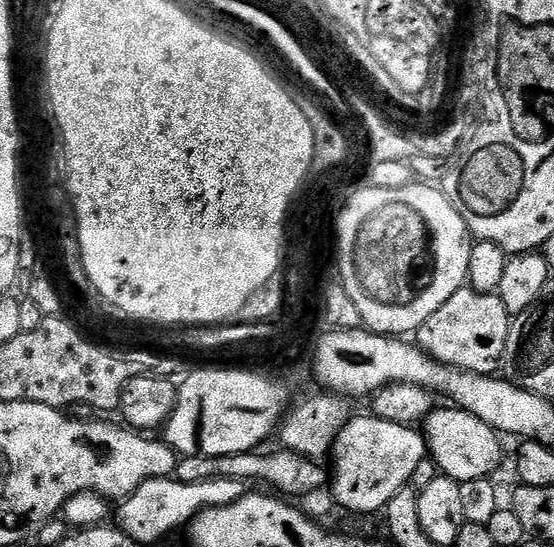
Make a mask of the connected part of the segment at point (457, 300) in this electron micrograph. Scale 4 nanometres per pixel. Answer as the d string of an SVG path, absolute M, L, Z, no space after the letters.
M464 286L419 327L417 344L442 364L489 376L500 371L512 319L512 313L505 310L505 302L501 302L499 295L475 292L470 286Z

